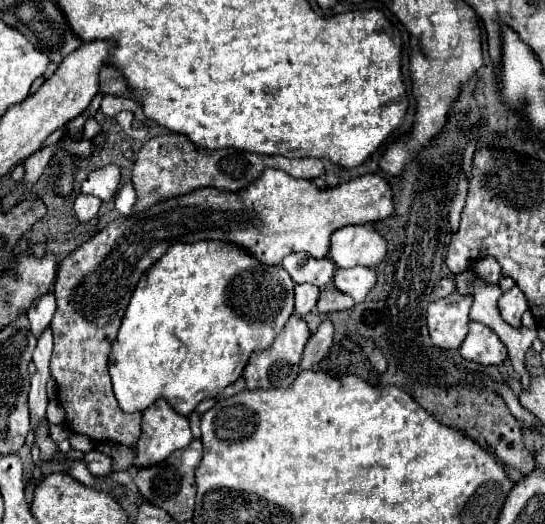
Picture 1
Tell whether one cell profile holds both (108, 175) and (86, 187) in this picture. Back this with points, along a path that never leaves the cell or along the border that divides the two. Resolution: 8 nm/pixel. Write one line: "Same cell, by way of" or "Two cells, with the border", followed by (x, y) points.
Same cell, by way of (97, 182)

